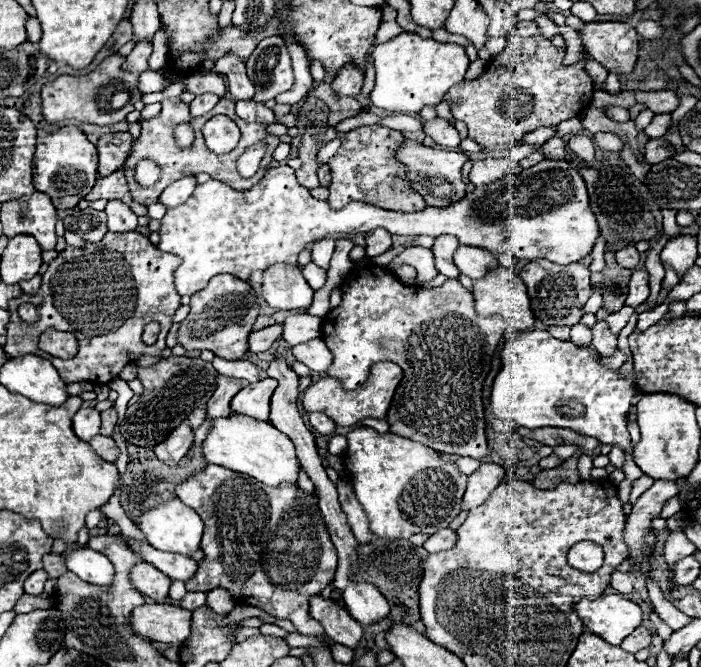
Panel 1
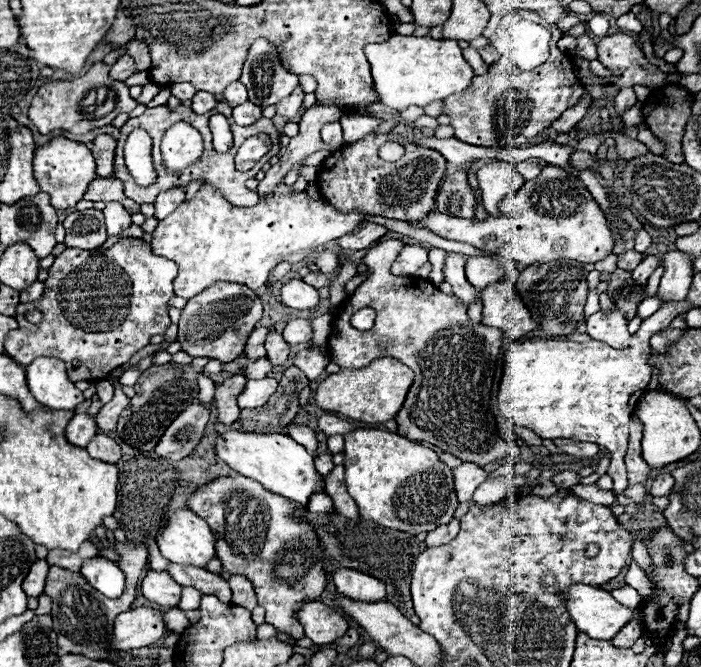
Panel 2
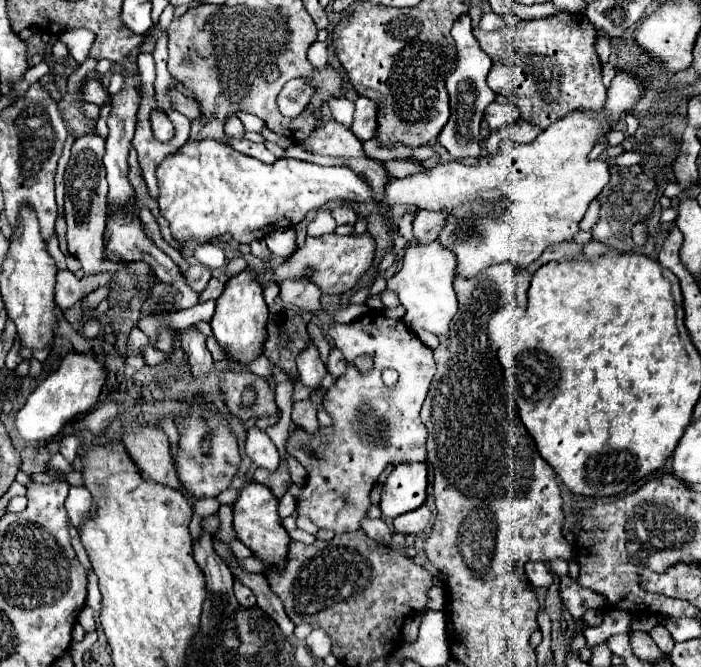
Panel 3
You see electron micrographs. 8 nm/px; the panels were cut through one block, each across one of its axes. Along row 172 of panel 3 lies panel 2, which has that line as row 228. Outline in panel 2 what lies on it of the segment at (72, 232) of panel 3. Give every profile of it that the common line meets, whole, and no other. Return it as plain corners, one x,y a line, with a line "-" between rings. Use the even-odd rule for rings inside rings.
94,208
66,216
62,226
66,228
64,244
68,248
96,250
108,238
106,228
104,228
104,214
100,210
94,210

